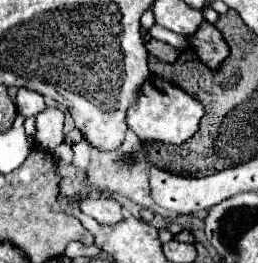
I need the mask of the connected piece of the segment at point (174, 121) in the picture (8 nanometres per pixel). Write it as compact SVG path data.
M150 74L148 80L142 84L136 102L128 108L126 122L128 122L128 128L140 138L142 144L162 142L162 144L180 146L196 134L204 114L206 114L206 108L200 104L200 100L196 100L176 84L156 74Z

